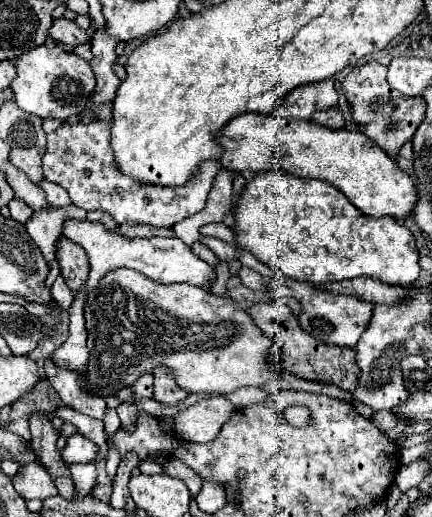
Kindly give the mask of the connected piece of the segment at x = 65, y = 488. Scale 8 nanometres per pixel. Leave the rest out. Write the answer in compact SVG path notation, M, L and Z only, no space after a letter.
M31 413L31 447L35 455L43 461L43 467L53 477L59 495L65 499L71 499L75 493L75 485L71 479L71 471L65 463L61 463L59 449L55 447L55 431L51 421L43 413Z

